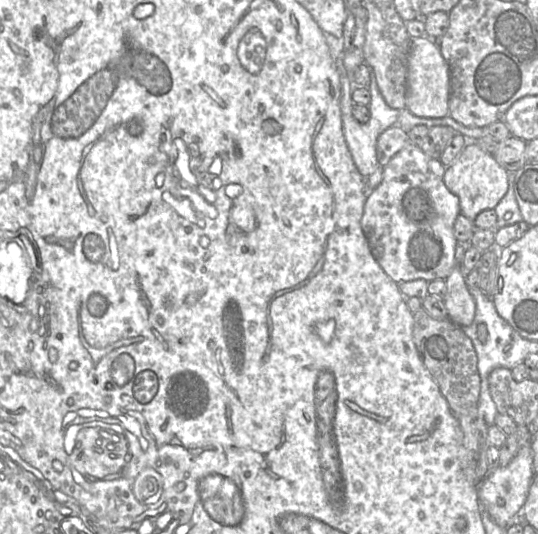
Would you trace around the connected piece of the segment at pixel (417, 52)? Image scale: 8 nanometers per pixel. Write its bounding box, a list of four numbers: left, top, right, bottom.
[406,38,449,118]

